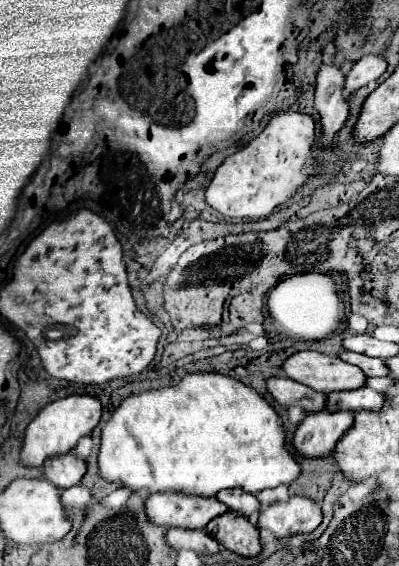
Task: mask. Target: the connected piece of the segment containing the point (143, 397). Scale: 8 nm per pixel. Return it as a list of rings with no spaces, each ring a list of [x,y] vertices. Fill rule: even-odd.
[[[214,371],[186,373],[176,385],[126,397],[102,429],[98,467],[106,481],[118,481],[134,491],[180,489],[204,497],[216,497],[218,491],[232,487],[240,487],[246,493],[258,493],[278,485],[290,485],[302,473],[274,407],[252,387]]]

